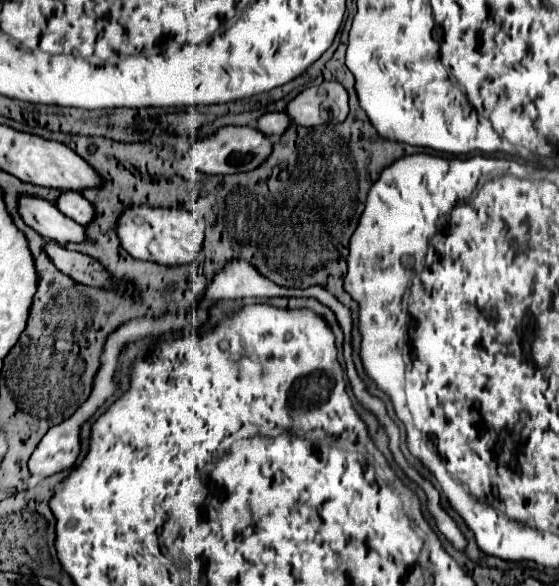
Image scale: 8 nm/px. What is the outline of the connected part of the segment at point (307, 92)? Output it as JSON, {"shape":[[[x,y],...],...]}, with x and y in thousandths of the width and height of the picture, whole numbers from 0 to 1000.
{"shape":[[[606,140],[546,150],[510,184],[510,195],[531,215],[603,212],[617,205],[621,191],[621,157]]]}

